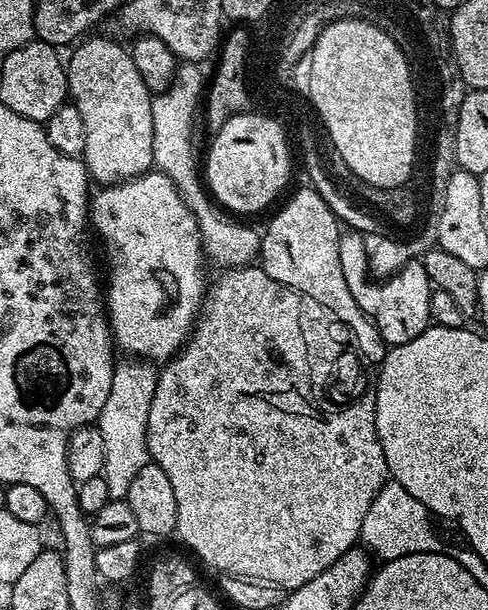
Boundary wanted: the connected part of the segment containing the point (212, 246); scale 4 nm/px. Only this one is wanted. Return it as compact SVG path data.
M194 64L179 65L169 88L153 95L152 156L154 166L170 177L172 184L186 202L187 208L193 212L198 225L198 235L202 238L205 257L215 258L222 268L249 266L259 257L262 249L262 234L254 231L250 226L241 226L240 223L233 222L233 220L238 220L227 216L215 205L211 195L204 189L204 182L200 177L200 158L192 148L192 124L200 106L200 99L204 94L204 78L202 82L202 74L198 69L199 67Z

